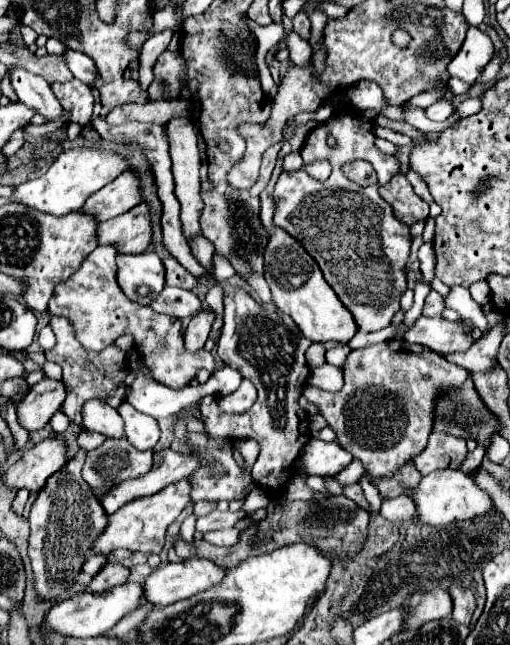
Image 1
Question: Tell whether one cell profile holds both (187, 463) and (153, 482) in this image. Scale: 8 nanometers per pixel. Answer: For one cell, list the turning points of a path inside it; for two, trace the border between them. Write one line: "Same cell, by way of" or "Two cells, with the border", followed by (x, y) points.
Same cell, by way of (183, 467)

